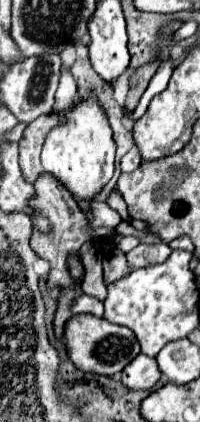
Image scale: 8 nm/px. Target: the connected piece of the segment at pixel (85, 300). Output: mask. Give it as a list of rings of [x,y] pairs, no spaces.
[[[80,295],[78,299],[72,301],[72,315],[78,315],[78,313],[92,313],[96,317],[102,317],[104,313],[104,303],[92,295]]]

